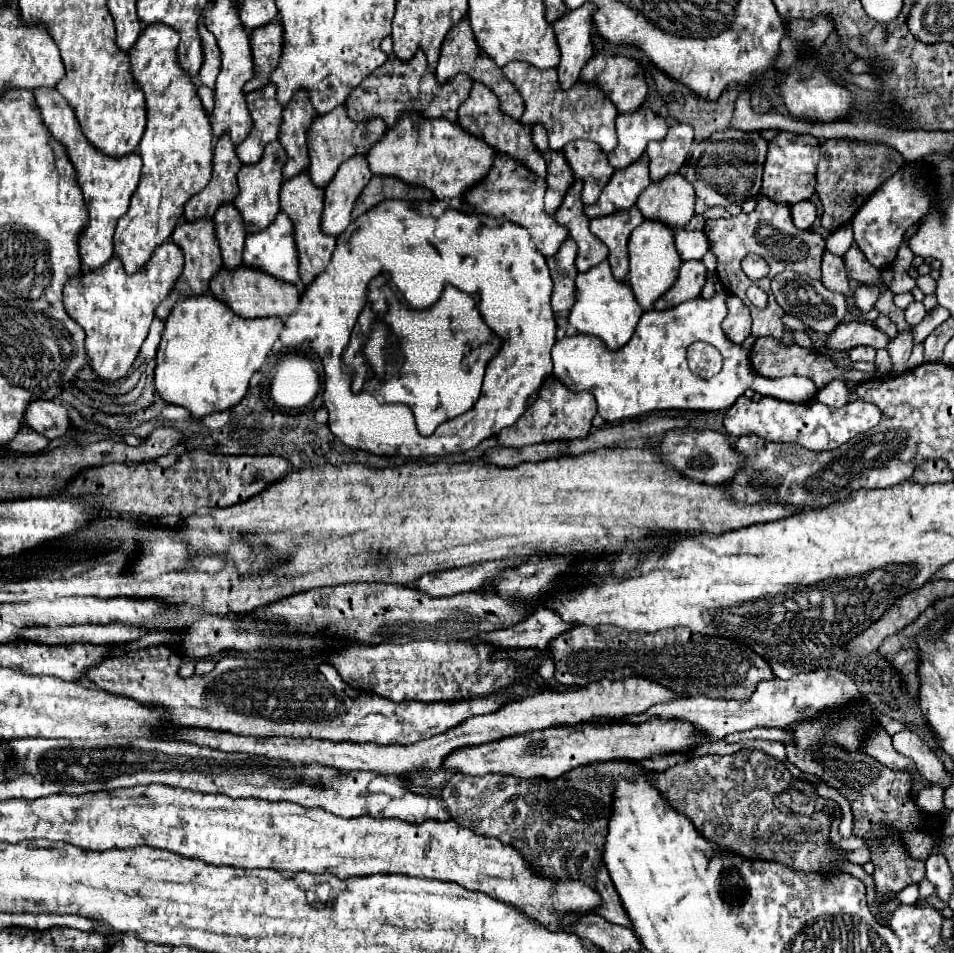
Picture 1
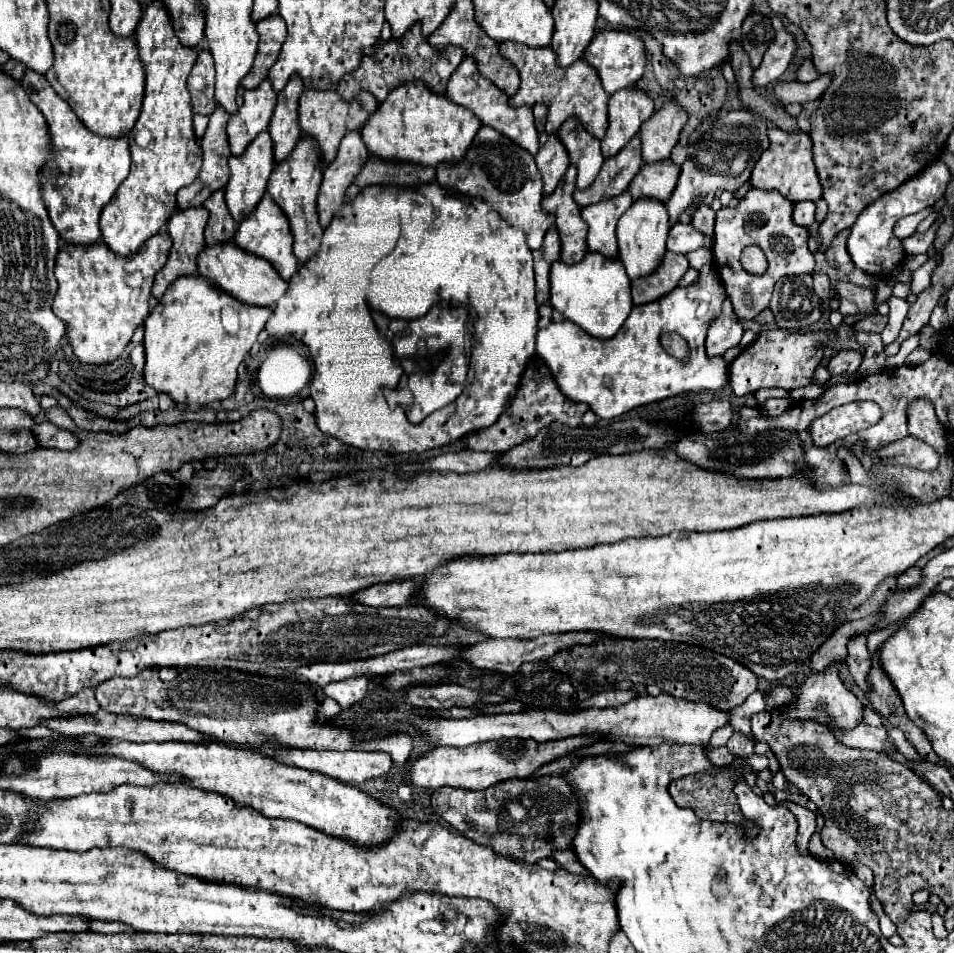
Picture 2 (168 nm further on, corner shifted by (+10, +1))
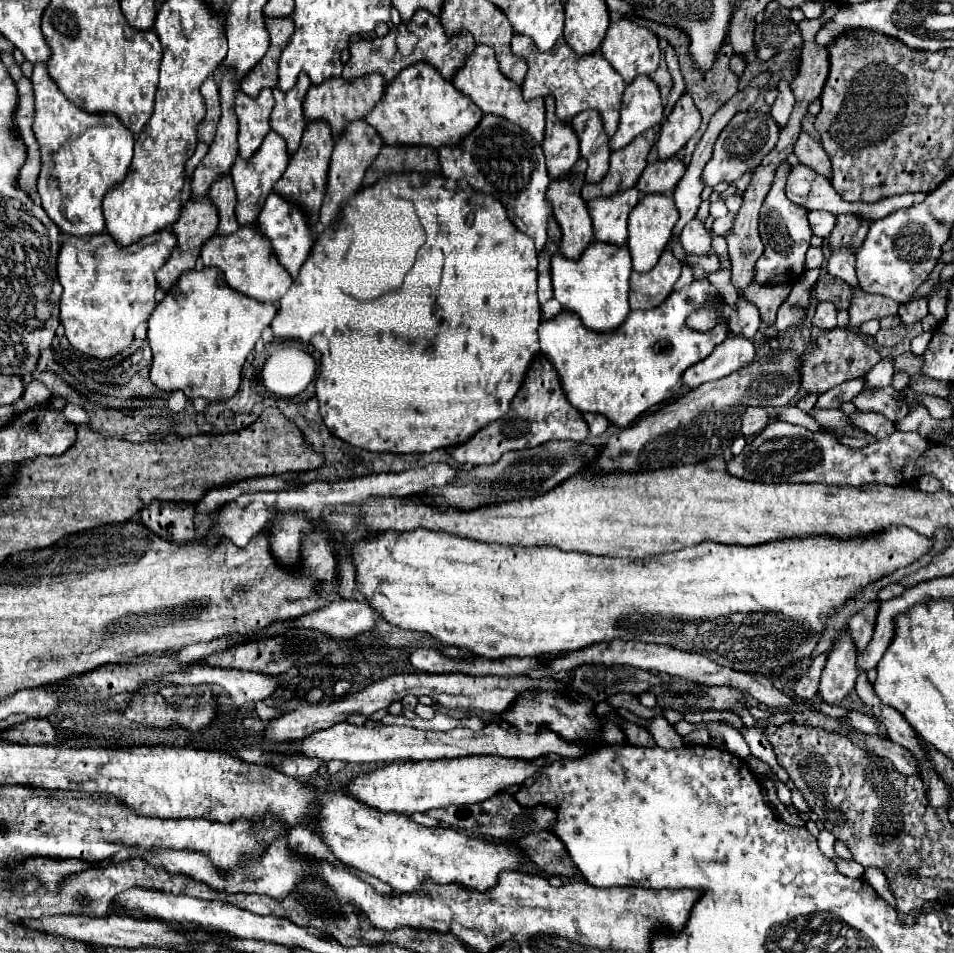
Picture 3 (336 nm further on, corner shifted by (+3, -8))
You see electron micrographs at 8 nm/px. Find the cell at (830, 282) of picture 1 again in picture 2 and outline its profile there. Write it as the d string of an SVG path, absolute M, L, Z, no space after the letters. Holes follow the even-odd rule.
M816 273L814 275L814 291L820 295L820 299L822 301L828 301L828 297L830 297L830 279L828 279L828 275L826 273Z

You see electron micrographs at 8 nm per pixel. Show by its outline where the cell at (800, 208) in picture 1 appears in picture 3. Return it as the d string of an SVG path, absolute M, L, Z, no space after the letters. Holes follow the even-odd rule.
M809 212L809 222L811 222L815 236L827 238L831 234L837 218L835 218L835 214L829 214L829 212Z

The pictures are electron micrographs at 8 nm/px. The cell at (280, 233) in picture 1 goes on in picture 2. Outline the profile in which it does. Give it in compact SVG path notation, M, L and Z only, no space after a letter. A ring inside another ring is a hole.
M268 193L262 197L254 213L250 213L250 217L246 217L246 221L240 223L234 235L234 245L246 253L264 257L268 263L272 263L272 267L278 271L278 275L282 275L284 281L290 281L290 277L298 271L298 261L292 253L292 233L290 233L288 219Z

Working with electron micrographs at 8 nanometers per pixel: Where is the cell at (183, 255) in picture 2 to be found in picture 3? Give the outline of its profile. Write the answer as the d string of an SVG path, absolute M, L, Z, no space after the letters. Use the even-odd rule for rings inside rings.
M203 196L203 198L191 198L183 204L181 208L181 216L179 220L173 224L173 234L177 236L177 246L173 250L173 254L169 256L169 260L157 270L157 284L159 288L163 288L165 292L179 280L179 276L187 270L193 270L195 268L195 262L199 258L199 252L201 252L201 246L203 242L217 232L217 224L219 224L219 218L217 218L217 208L213 206L213 202L209 202L209 196Z

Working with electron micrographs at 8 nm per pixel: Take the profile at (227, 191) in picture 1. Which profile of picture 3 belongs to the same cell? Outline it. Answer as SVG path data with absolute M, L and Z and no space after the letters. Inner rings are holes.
M225 70L221 82L219 82L219 94L221 94L221 120L217 124L215 140L209 146L207 156L201 160L201 164L195 168L191 178L193 196L205 196L209 192L209 186L213 180L217 180L221 174L229 172L233 166L233 160L237 158L237 116L233 112L235 92L239 90L239 84L233 82L233 74Z

